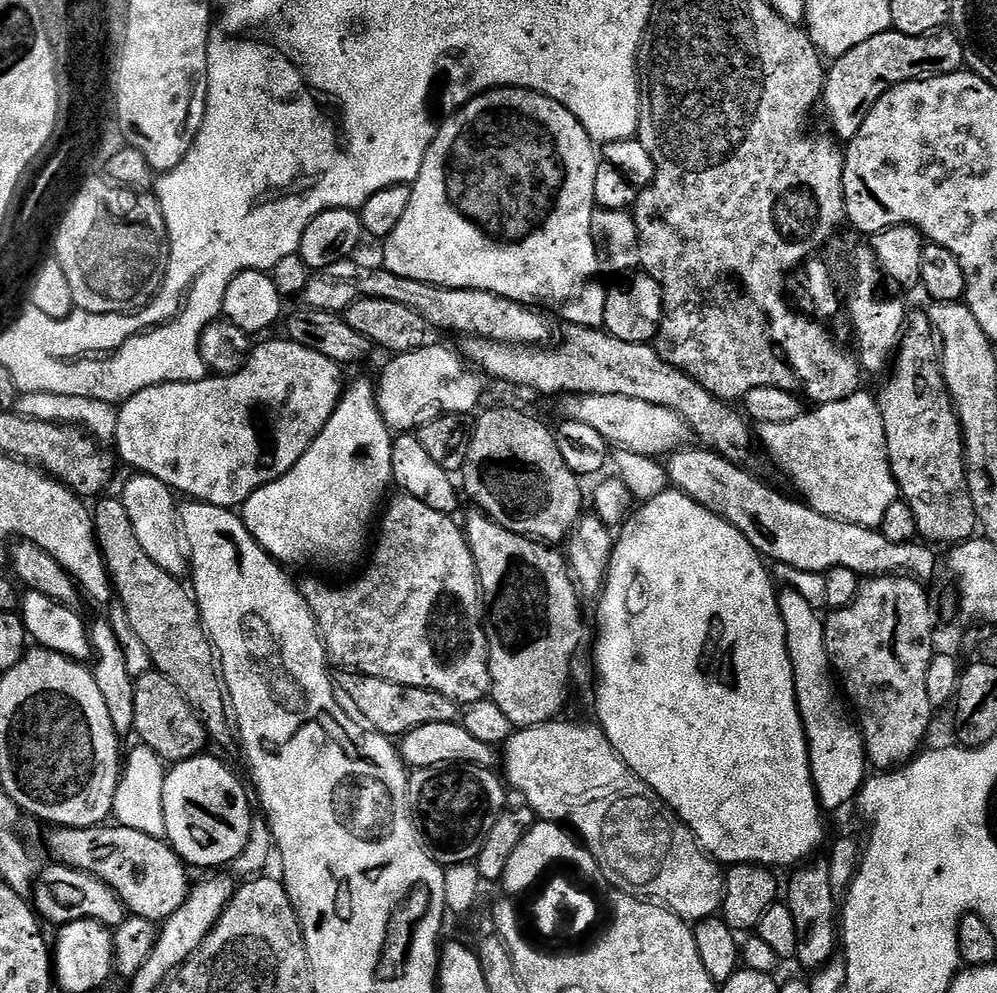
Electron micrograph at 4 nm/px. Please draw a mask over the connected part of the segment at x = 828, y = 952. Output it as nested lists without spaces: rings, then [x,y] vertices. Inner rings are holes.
[[[813,859],[797,867],[786,880],[786,903],[794,914],[794,926],[798,926],[798,950],[795,959],[804,968],[819,970],[838,952],[838,893],[830,886],[830,870],[827,859]]]

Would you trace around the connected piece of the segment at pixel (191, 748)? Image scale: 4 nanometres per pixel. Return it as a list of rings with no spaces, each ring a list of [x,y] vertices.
[[[148,670],[145,676],[137,675],[135,681],[134,732],[140,735],[139,743],[157,752],[169,765],[201,755],[207,749],[204,747],[209,747],[210,737],[196,711],[181,694],[180,687],[155,670]]]

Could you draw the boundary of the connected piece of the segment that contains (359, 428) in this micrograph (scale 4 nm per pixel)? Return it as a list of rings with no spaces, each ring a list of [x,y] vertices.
[[[360,380],[356,384],[356,412],[344,412],[345,410],[337,410],[330,418],[330,422],[326,422],[326,426],[318,434],[318,438],[306,450],[306,454],[302,454],[302,458],[298,463],[288,471],[282,478],[278,478],[274,482],[270,482],[266,486],[262,486],[254,494],[250,494],[250,498],[242,505],[242,519],[246,530],[250,530],[250,534],[256,539],[261,546],[268,552],[273,560],[281,565],[288,564],[313,564],[316,568],[344,568],[347,564],[352,564],[364,552],[364,543],[368,540],[368,531],[373,531],[374,521],[377,519],[378,513],[381,511],[382,505],[385,503],[384,495],[388,492],[388,487],[393,487],[392,478],[392,442],[394,433],[388,424],[382,418],[380,408],[376,405],[376,389],[373,381]]]

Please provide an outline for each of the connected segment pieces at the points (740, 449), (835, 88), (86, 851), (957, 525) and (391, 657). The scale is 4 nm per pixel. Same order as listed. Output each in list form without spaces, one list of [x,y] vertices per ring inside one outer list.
[[[572,326],[567,331],[560,348],[503,344],[497,340],[473,336],[463,341],[462,356],[485,377],[493,376],[508,384],[521,384],[544,396],[556,396],[559,392],[573,396],[618,394],[626,398],[638,398],[638,402],[654,402],[654,406],[666,406],[674,410],[674,414],[681,416],[695,435],[696,432],[700,435],[699,443],[703,447],[719,456],[725,456],[734,464],[745,463],[752,440],[754,444],[754,428],[739,411],[736,413],[732,409],[735,407],[729,401],[719,400],[694,377],[670,366],[670,362],[661,358],[652,344],[622,342],[599,328]]]
[[[895,30],[874,34],[849,53],[831,61],[824,77],[822,108],[828,111],[828,120],[837,132],[835,135],[847,142],[862,130],[862,122],[866,114],[874,110],[878,98],[894,86],[958,72],[965,64],[965,41],[952,30],[937,30],[926,36],[911,36]]]
[[[97,826],[95,828],[62,828],[53,827],[52,832],[52,860],[57,864],[63,864],[65,868],[76,868],[80,872],[85,872],[91,876],[96,876],[118,898],[123,902],[125,909],[131,915],[138,918],[150,918],[157,922],[163,922],[186,902],[190,879],[188,880],[189,869],[178,853],[172,849],[172,845],[167,839],[150,834],[142,834],[142,830],[130,830],[119,826]]]
[[[927,315],[907,321],[888,378],[888,385],[878,392],[878,403],[886,426],[888,461],[899,495],[914,510],[914,522],[918,522],[918,533],[925,541],[933,545],[963,544],[978,532],[968,489],[964,434],[940,365],[938,337]]]
[[[400,494],[397,497],[392,505],[389,503],[383,509],[382,519],[378,524],[380,537],[376,540],[376,553],[373,554],[368,569],[357,580],[352,580],[349,584],[342,585],[341,588],[327,588],[320,580],[308,580],[305,584],[301,583],[299,585],[300,593],[310,606],[310,610],[316,619],[316,625],[320,628],[320,637],[324,639],[324,649],[328,651],[329,661],[335,667],[337,664],[340,670],[344,672],[361,672],[364,676],[398,682],[402,686],[434,690],[438,694],[446,694],[446,698],[455,700],[457,705],[460,706],[473,704],[485,699],[491,693],[492,683],[490,682],[490,666],[488,665],[488,639],[484,633],[482,623],[480,583],[476,577],[476,563],[472,557],[468,540],[464,536],[463,527],[459,523],[456,525],[449,513],[430,510],[430,506],[426,506],[426,502],[418,502],[418,498],[413,496]]]

